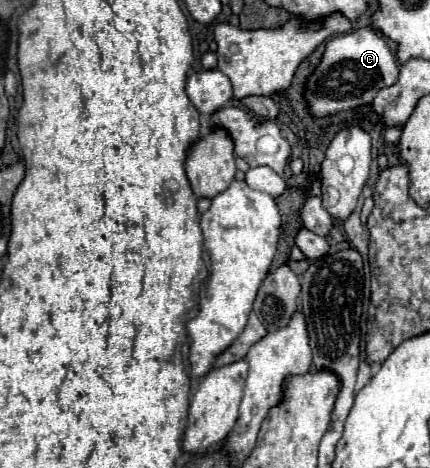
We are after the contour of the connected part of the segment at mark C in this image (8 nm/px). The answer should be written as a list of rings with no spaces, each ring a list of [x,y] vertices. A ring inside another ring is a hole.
[[[366,26],[336,36],[326,44],[326,50],[316,70],[306,78],[304,100],[308,104],[308,112],[314,118],[326,118],[344,110],[368,106],[378,94],[378,90],[392,86],[398,80],[398,72],[400,72],[398,60],[394,52],[388,48],[384,36],[376,28]],[[328,72],[330,72],[330,86],[328,86]]]

